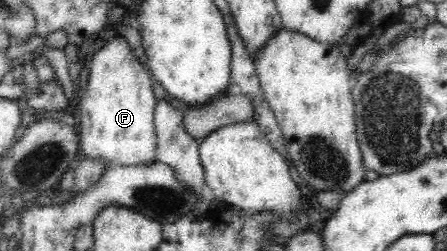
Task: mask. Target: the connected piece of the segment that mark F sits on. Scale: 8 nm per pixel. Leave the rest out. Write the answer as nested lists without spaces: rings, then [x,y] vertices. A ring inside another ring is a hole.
[[[124,37],[108,41],[93,54],[90,65],[90,79],[86,92],[78,95],[77,130],[81,156],[92,159],[103,159],[107,163],[118,165],[136,165],[136,163],[154,163],[157,136],[153,124],[156,95],[153,91],[153,78],[144,63],[136,56],[134,50]]]

